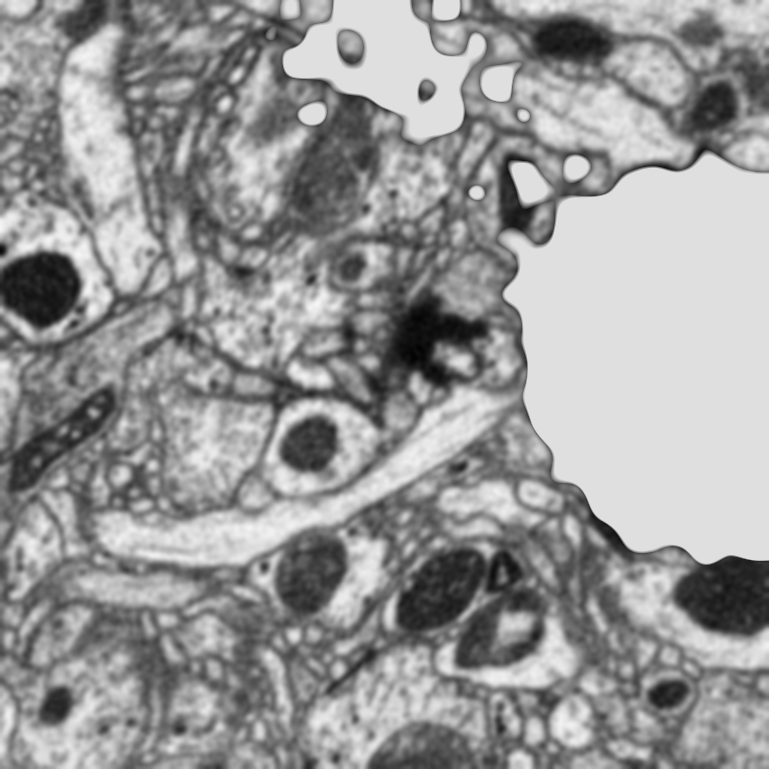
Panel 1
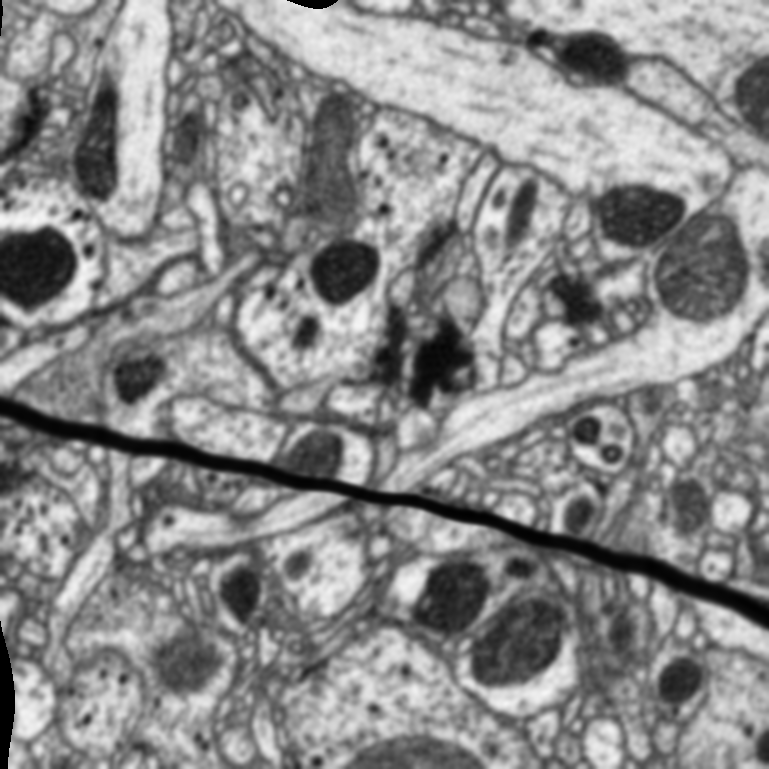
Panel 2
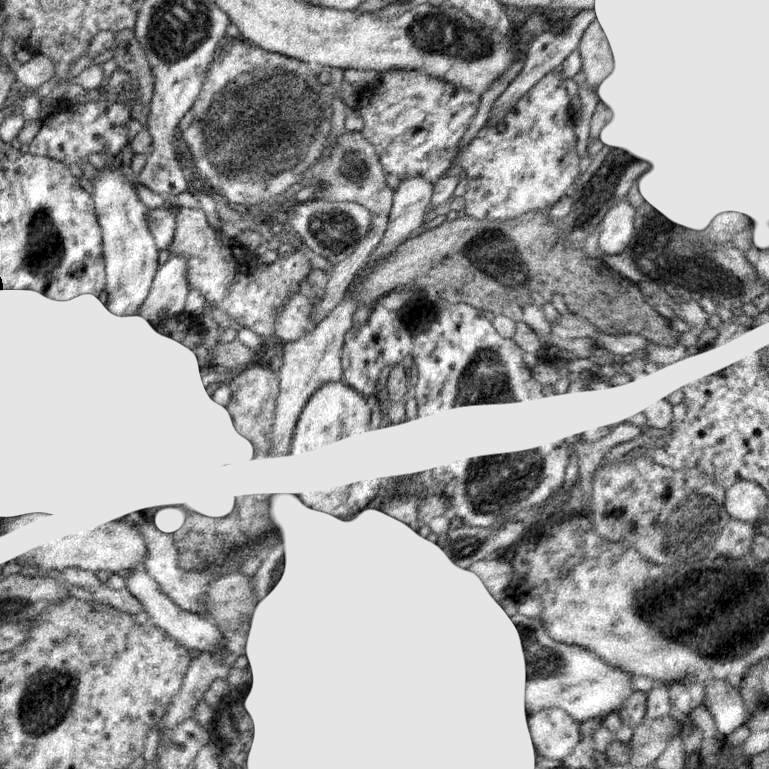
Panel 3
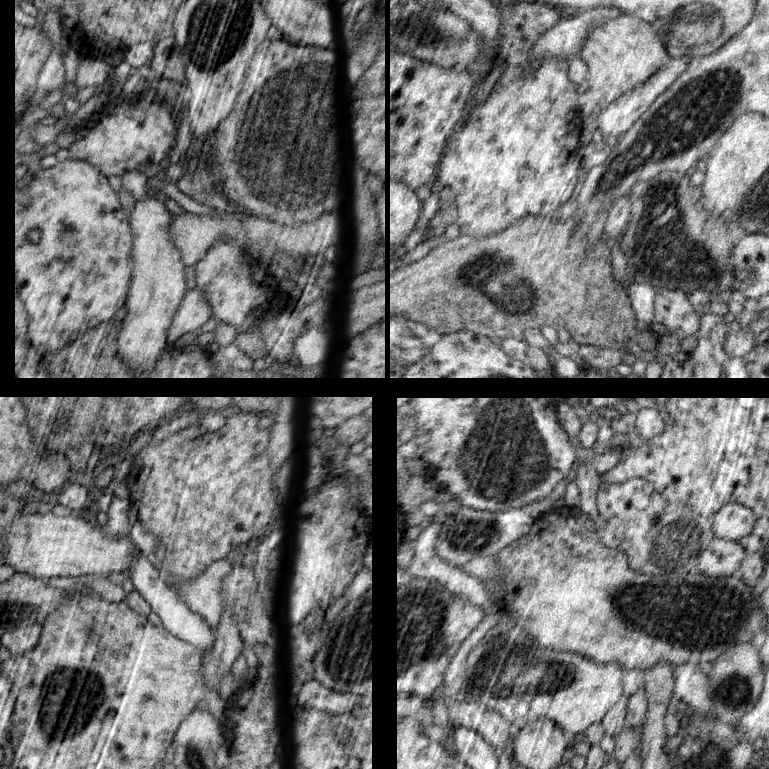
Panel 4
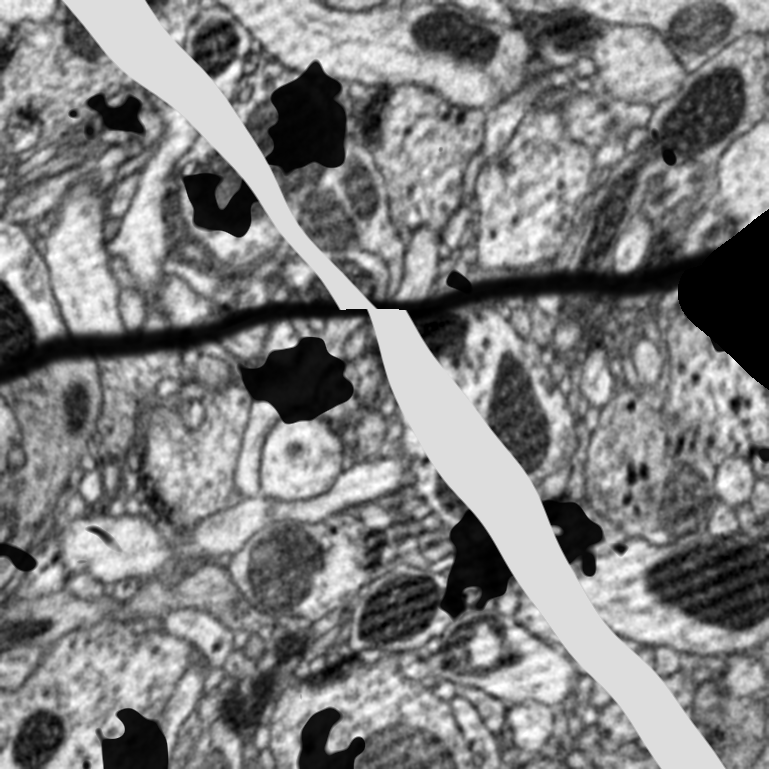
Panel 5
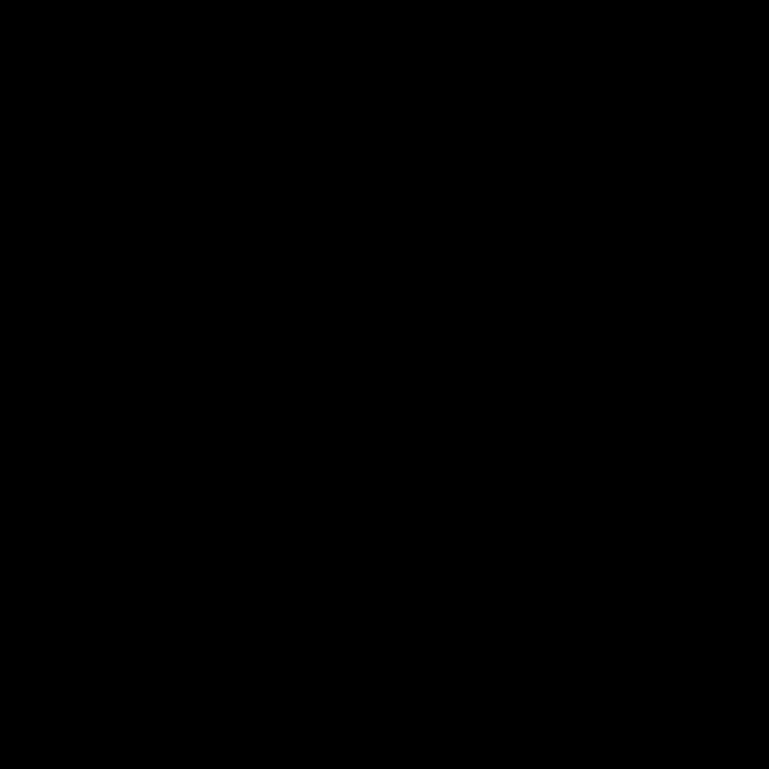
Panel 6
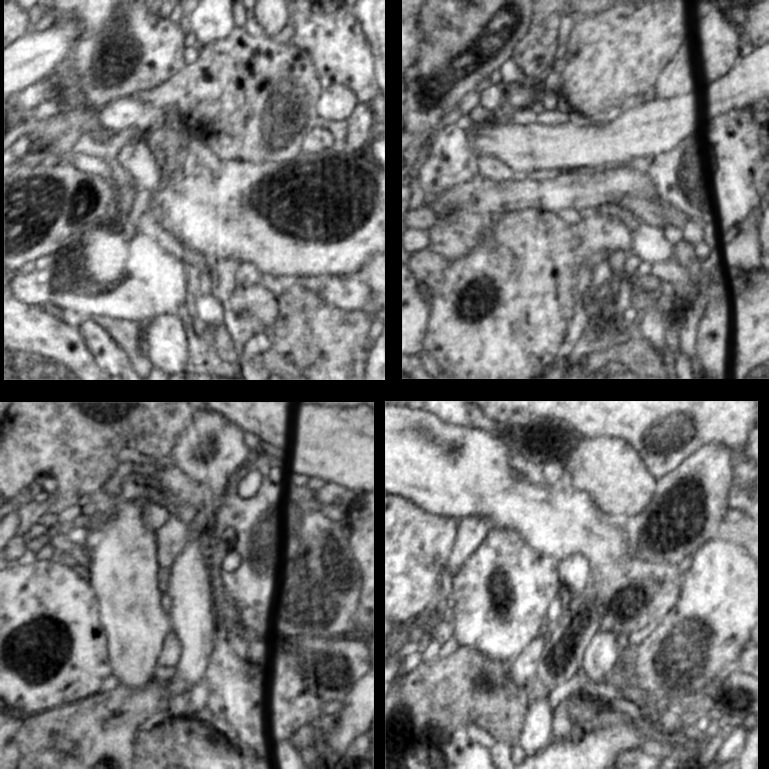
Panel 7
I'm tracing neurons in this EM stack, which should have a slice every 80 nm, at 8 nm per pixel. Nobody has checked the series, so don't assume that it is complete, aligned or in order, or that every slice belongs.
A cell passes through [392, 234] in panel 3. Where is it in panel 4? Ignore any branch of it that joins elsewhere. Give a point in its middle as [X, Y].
[394, 209]

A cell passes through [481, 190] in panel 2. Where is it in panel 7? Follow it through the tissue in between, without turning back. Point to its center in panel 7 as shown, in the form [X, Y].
[471, 532]

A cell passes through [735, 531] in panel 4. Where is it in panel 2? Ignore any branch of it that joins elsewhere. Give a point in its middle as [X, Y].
[731, 514]

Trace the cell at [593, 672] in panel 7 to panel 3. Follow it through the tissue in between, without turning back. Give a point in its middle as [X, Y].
[617, 228]

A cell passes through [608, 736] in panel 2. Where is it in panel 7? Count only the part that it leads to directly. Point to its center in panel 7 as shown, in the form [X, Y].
[166, 337]

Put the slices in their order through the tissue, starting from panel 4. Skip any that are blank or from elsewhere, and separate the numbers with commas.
4, 3, 5, 7, 1, 2

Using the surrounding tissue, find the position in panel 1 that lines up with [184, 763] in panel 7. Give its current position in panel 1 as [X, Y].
[172, 383]

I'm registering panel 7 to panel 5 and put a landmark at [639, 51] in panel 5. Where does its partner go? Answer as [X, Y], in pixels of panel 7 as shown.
[604, 458]

